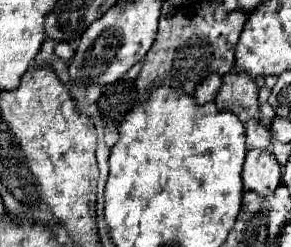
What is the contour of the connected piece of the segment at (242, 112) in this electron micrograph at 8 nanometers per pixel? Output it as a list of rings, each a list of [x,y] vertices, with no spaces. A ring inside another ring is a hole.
[[[236,70],[226,74],[222,78],[218,98],[230,98],[230,104],[234,104],[232,112],[240,118],[242,124],[246,124],[252,118],[260,120],[258,88],[248,74],[236,74]]]

